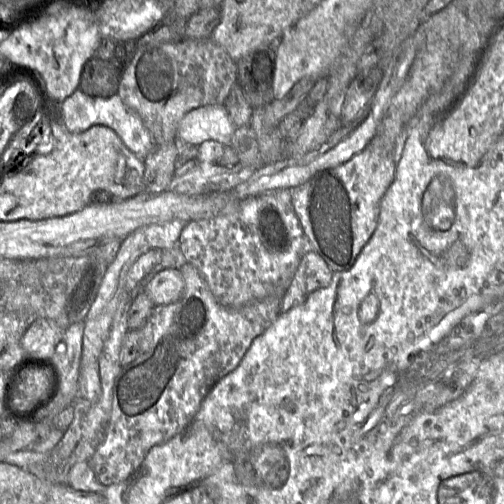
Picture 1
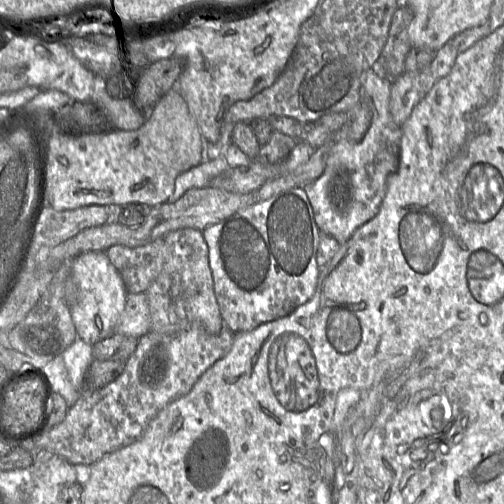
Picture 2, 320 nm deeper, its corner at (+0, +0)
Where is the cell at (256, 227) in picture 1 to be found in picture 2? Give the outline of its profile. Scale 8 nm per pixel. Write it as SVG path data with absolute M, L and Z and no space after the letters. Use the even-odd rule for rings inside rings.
M303 187L288 189L240 209L203 230L208 245L214 293L226 328L235 334L253 330L263 323L291 314L313 297L320 274L316 258L320 232Z

